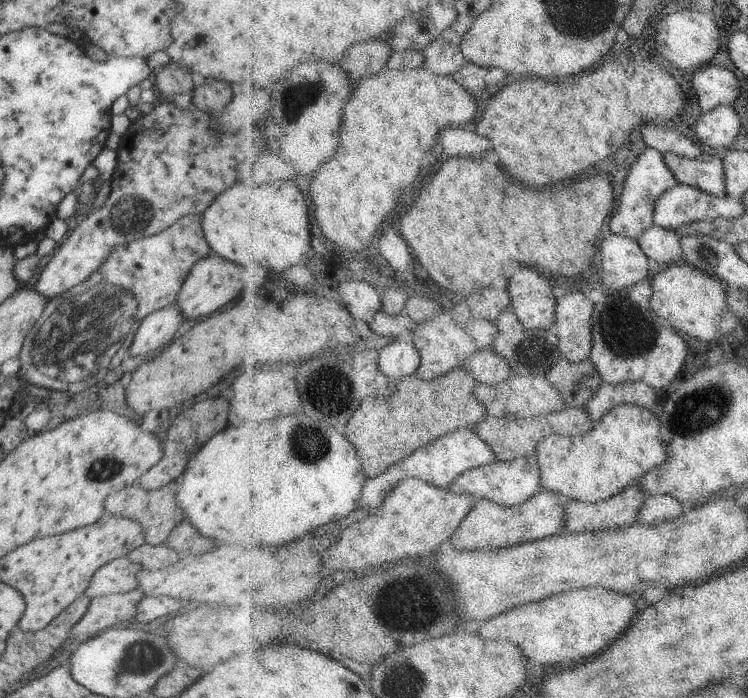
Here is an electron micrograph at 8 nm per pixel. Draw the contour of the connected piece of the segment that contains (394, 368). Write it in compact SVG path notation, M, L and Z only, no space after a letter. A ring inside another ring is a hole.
M411 339L397 340L380 351L381 369L399 382L418 373L423 363L423 352Z

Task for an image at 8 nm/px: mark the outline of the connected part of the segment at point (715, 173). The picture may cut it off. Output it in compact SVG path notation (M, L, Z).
M702 152L695 159L683 157L676 153L665 153L665 156L680 183L696 189L703 189L703 192L712 193L714 196L724 197L726 195L726 172L722 172L722 160L718 158L718 155Z

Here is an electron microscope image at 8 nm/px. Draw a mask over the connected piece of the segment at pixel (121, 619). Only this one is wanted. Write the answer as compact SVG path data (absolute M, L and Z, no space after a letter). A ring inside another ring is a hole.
M137 586L130 592L94 598L86 614L72 627L70 637L76 642L86 642L107 628L128 625L143 597Z

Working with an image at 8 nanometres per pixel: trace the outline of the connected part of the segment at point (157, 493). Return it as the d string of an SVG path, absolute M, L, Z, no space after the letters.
M179 479L174 480L168 484L168 486L162 486L160 489L144 490L136 484L128 486L126 492L128 496L122 496L122 494L110 494L106 500L104 500L104 510L110 512L112 516L128 516L136 522L140 522L142 528L144 528L144 534L146 534L146 542L148 544L162 544L168 534L172 532L172 528L184 518L181 508L177 505L176 495L179 491Z

